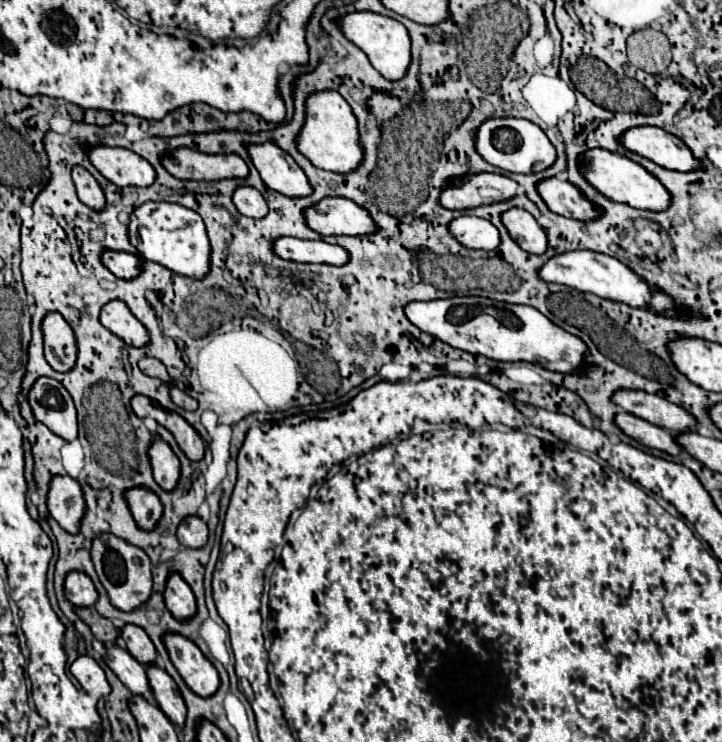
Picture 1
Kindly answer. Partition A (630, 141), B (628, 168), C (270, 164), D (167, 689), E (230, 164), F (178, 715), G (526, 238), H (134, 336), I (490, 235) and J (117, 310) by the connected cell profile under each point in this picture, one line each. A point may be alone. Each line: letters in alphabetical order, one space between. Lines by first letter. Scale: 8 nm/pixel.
A
B
C
D F
E
G
H J
I

